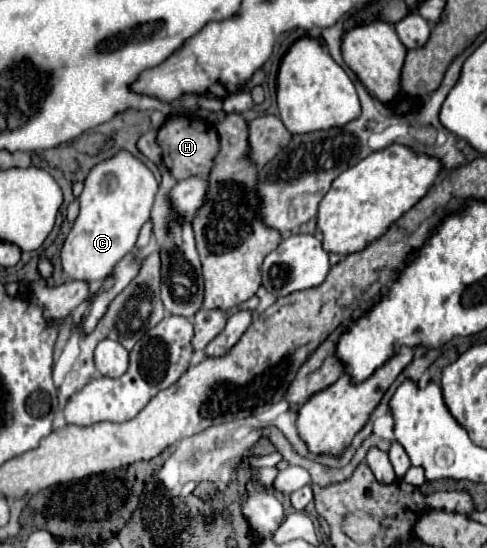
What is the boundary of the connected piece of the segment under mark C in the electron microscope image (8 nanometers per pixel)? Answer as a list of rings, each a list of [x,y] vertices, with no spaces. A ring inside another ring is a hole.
[[[119,152],[115,158],[97,164],[85,178],[85,188],[79,196],[81,212],[61,246],[65,276],[87,284],[109,276],[109,270],[135,248],[139,230],[151,216],[157,188],[153,172],[129,152]]]

